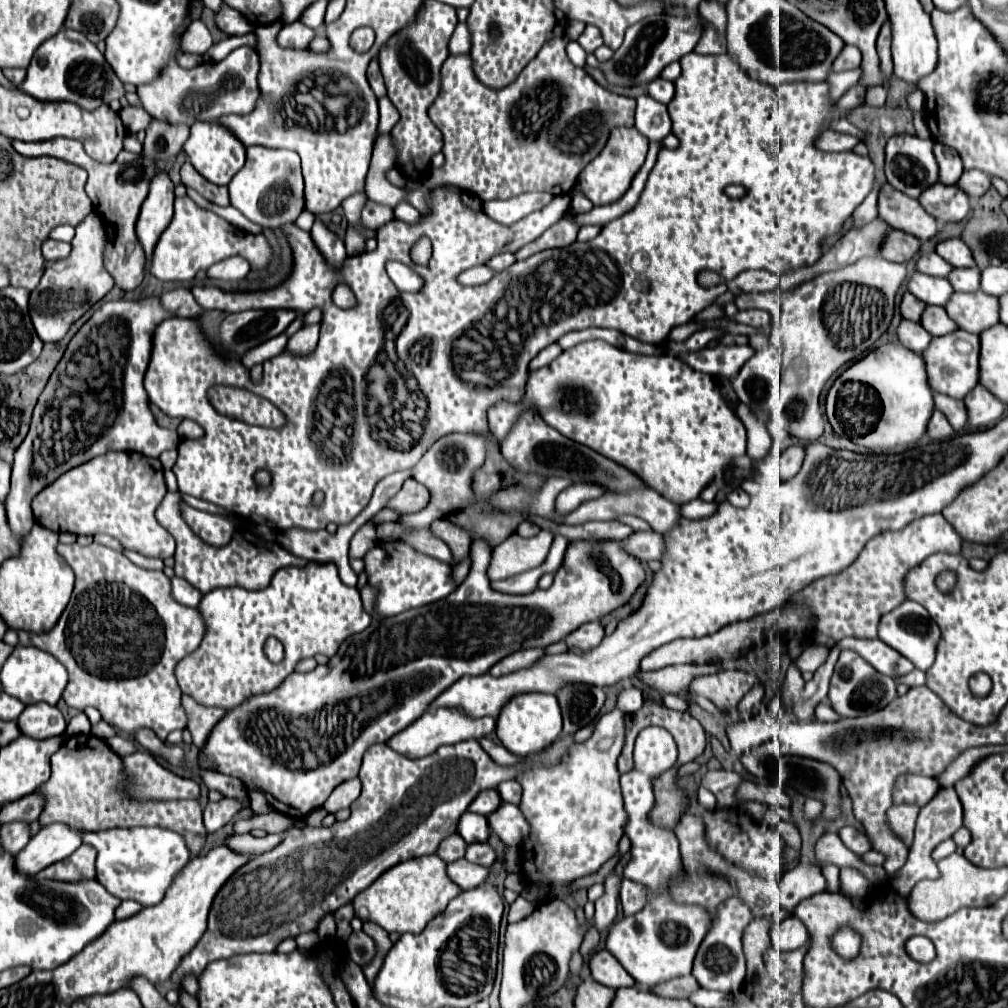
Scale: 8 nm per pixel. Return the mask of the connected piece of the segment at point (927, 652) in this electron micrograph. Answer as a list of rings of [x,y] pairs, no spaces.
[[[904,601],[902,607],[896,607],[894,611],[882,617],[878,627],[878,637],[890,647],[898,647],[898,653],[904,653],[904,657],[910,659],[916,667],[920,667],[922,671],[928,671],[936,659],[940,627],[934,623],[934,619],[928,615],[928,611],[920,603]]]

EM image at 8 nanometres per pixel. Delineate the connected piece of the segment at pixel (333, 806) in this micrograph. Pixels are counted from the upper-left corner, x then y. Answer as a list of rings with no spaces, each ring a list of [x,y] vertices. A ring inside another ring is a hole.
[[[350,779],[346,783],[340,783],[332,791],[332,795],[326,799],[324,809],[328,813],[336,813],[336,811],[340,811],[344,807],[350,807],[358,799],[358,795],[360,795],[360,781],[358,779]]]

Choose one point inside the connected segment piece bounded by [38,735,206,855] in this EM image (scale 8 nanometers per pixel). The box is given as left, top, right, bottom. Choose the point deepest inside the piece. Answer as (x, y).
(78, 793)

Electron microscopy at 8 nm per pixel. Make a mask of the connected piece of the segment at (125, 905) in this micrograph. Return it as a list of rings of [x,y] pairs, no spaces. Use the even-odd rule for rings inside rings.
[[[122,901],[120,907],[116,909],[116,919],[126,919],[136,915],[142,909],[142,905],[138,901]]]

